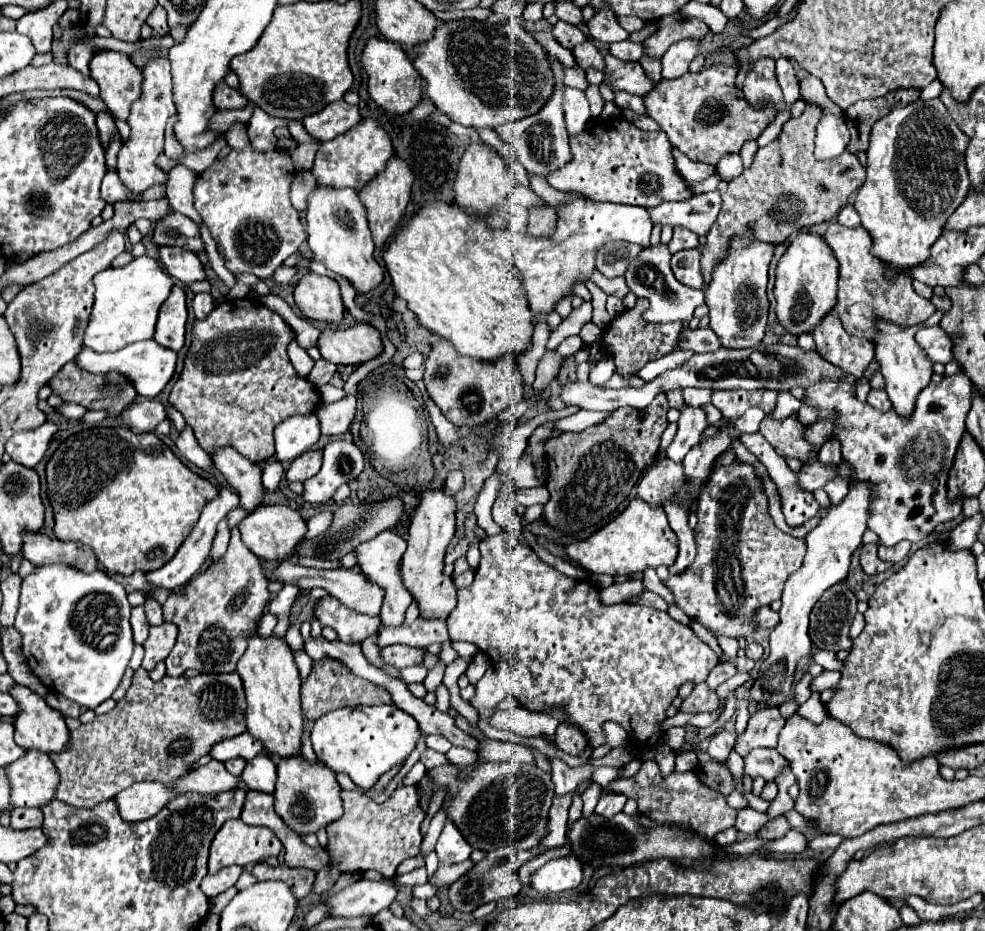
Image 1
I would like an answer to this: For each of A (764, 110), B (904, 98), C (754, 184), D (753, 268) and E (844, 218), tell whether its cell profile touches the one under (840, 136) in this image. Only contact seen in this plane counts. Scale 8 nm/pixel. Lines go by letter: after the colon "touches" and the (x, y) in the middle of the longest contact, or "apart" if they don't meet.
A: apart
B: touches (849, 133)
C: touches (814, 142)
D: apart
E: apart

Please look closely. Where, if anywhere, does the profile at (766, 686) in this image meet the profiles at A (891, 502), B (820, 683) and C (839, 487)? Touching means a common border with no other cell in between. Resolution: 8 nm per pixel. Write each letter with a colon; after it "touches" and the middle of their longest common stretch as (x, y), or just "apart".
A: touches (870, 498)
B: apart
C: touches (842, 500)

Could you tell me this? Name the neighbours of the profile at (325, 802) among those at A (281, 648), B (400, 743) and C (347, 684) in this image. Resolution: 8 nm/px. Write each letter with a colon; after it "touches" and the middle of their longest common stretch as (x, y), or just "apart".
A: touches (289, 757)
B: touches (327, 767)
C: apart

